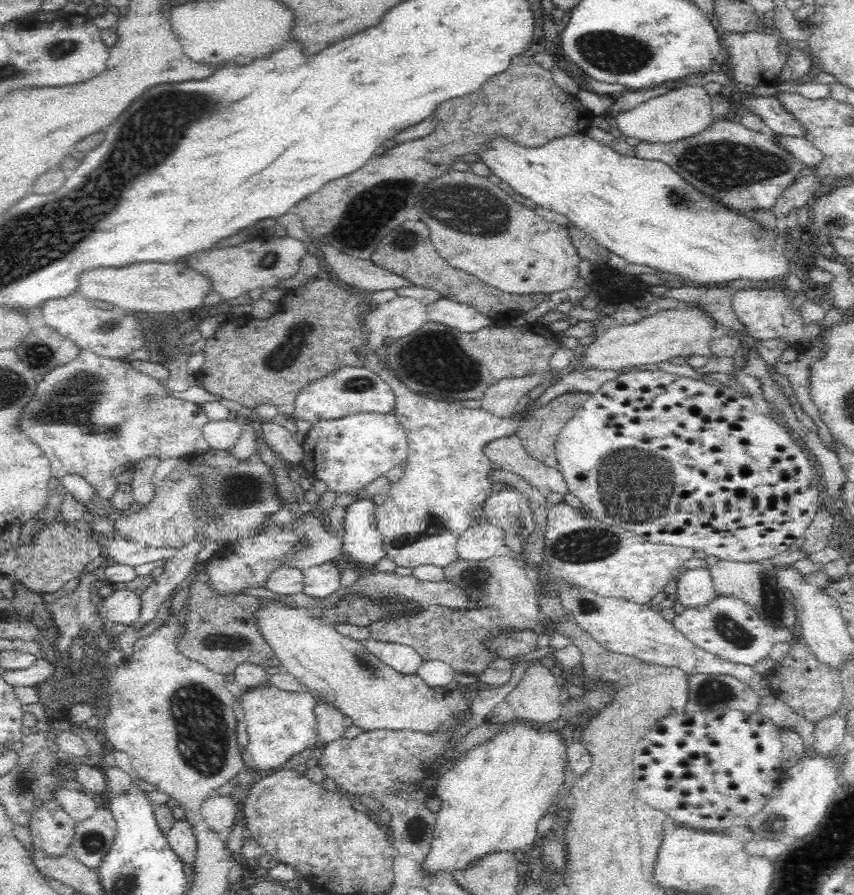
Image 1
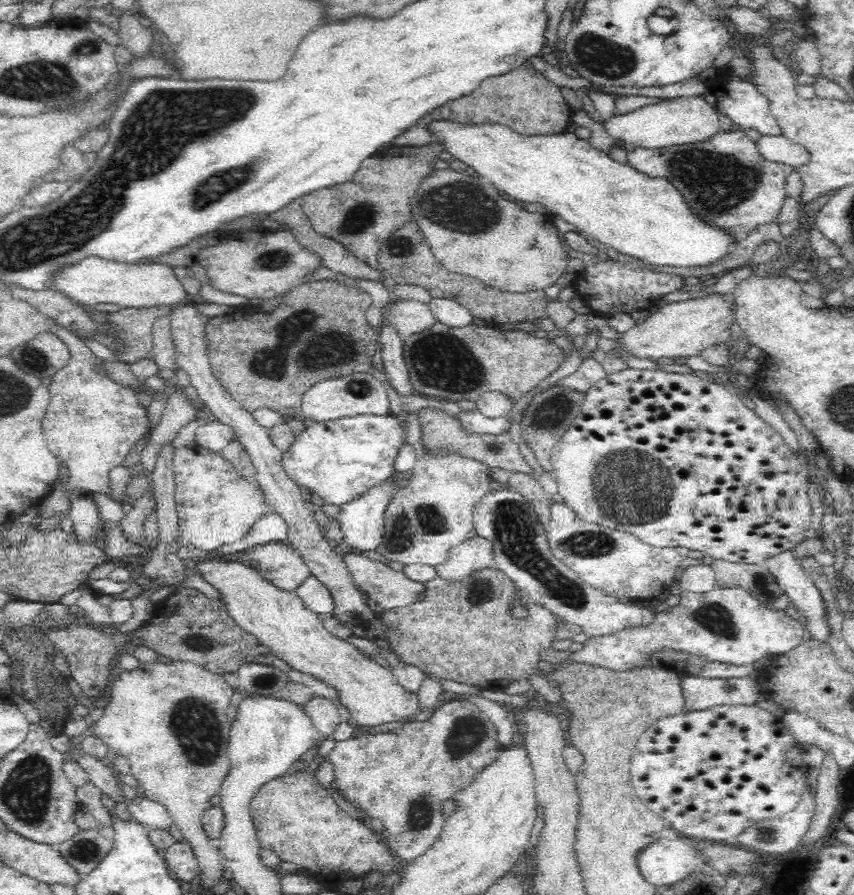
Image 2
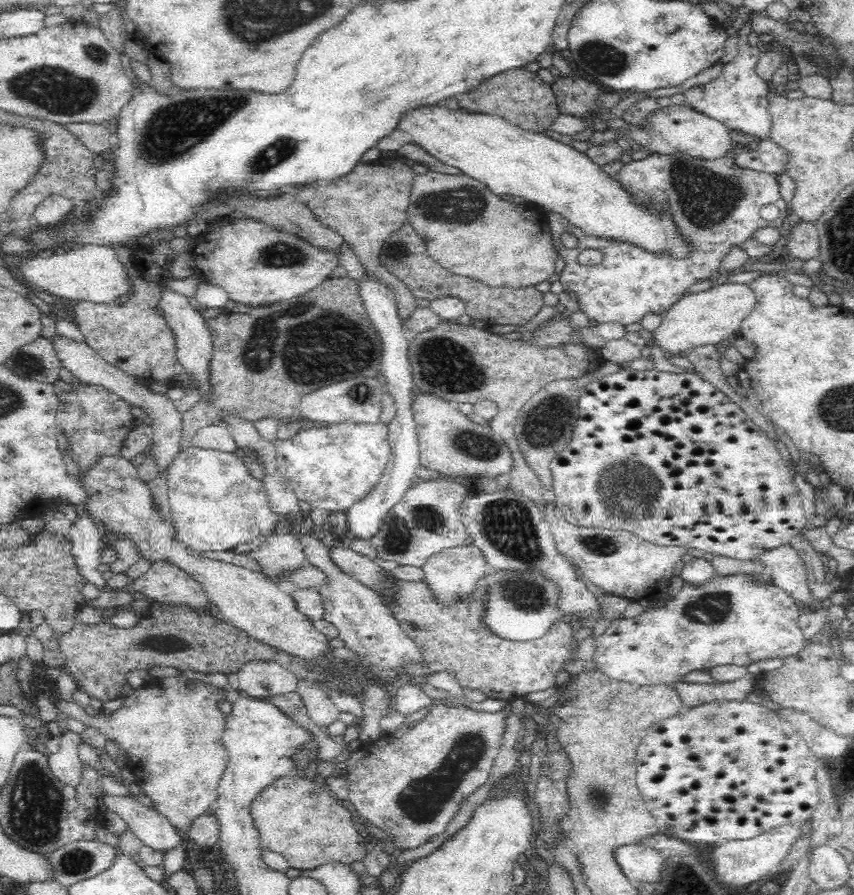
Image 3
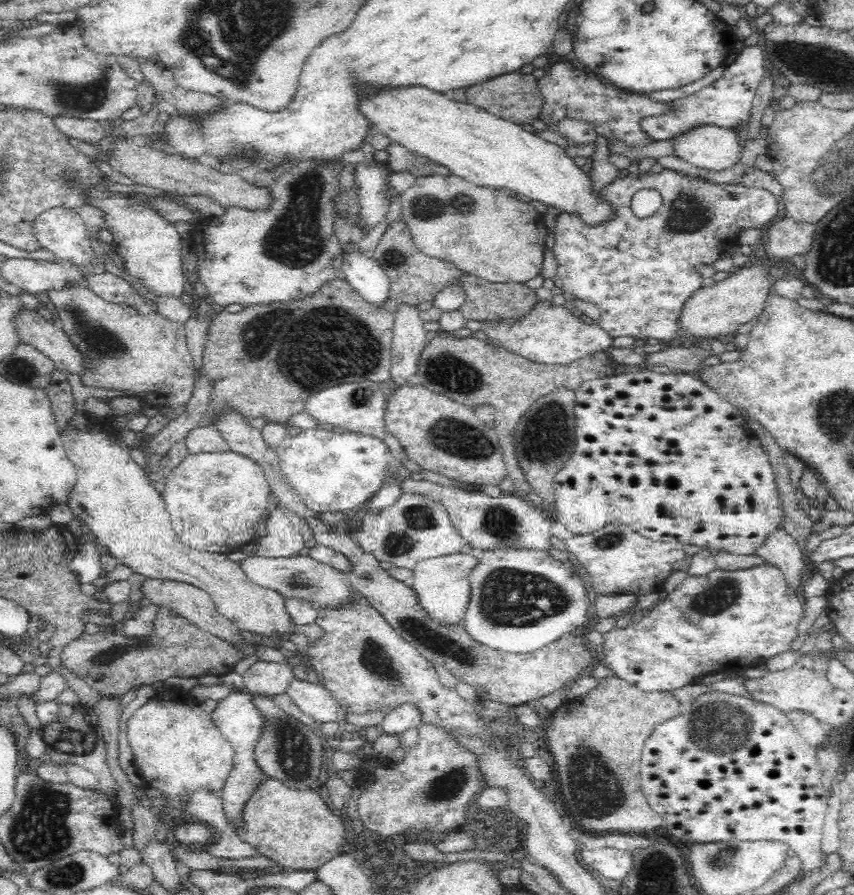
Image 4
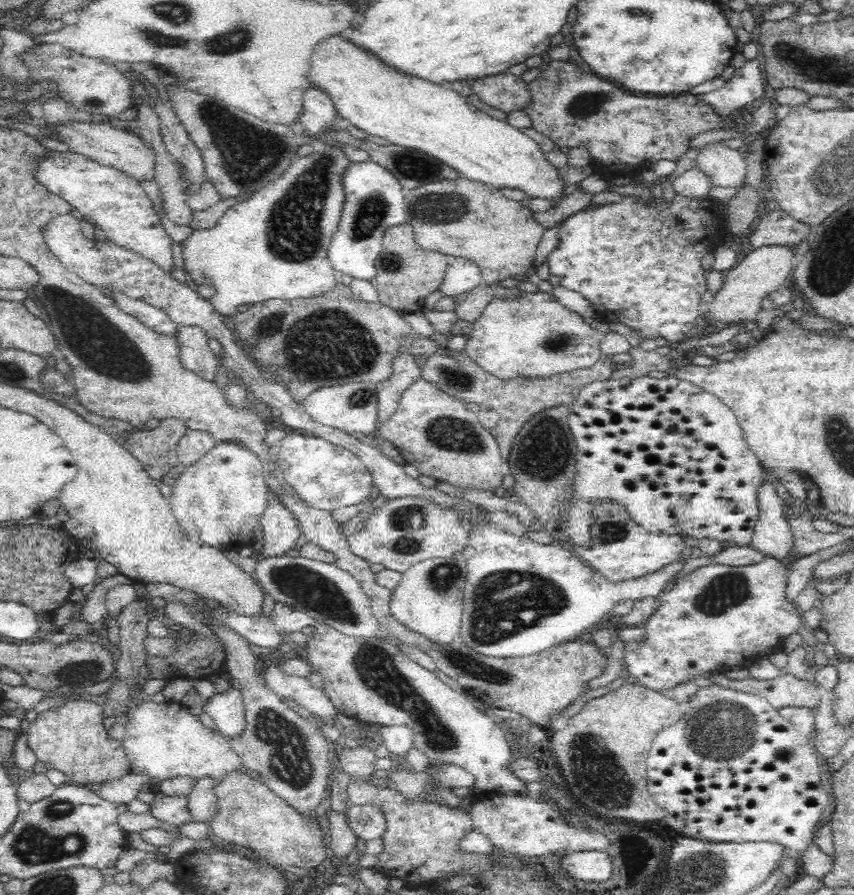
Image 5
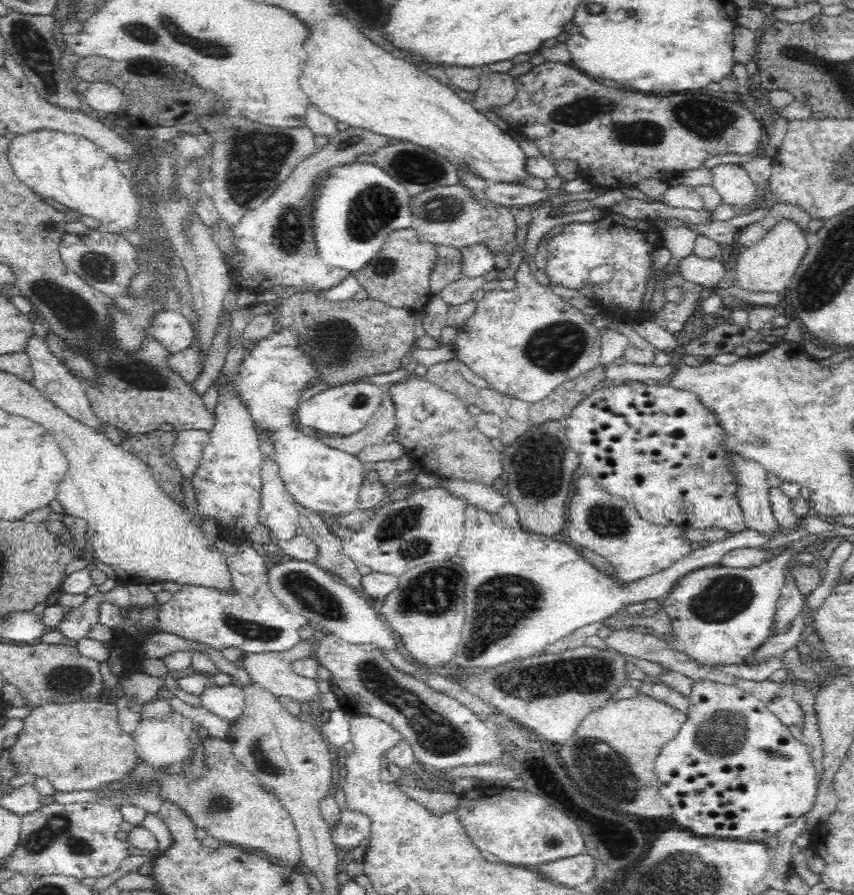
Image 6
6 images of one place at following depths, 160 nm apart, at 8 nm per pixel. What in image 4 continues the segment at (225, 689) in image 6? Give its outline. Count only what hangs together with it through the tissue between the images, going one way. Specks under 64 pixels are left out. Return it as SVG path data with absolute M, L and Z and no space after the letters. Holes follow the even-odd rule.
M242 689L232 692L218 701L218 705L211 713L212 721L220 729L222 735L233 746L231 769L221 788L224 820L232 831L244 830L244 804L250 800L250 796L260 788L260 784L267 780L264 769L258 766L256 759L256 744L262 738L266 717L254 706L252 696Z

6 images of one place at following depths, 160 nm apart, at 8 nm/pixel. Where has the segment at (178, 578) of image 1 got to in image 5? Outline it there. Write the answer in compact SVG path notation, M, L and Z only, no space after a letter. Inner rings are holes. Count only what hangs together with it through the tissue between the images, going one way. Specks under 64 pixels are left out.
M218 443L214 451L184 466L168 499L184 538L221 551L234 550L229 543L253 541L254 528L266 511L270 492L263 474L261 460L253 452L232 444Z

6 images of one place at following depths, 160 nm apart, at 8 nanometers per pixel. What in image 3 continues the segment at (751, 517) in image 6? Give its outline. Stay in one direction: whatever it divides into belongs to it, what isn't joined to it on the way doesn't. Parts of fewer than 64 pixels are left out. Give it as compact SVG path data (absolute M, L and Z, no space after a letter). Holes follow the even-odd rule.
M790 545L774 548L760 555L758 560L765 566L773 586L785 590L802 609L814 609L805 564Z

